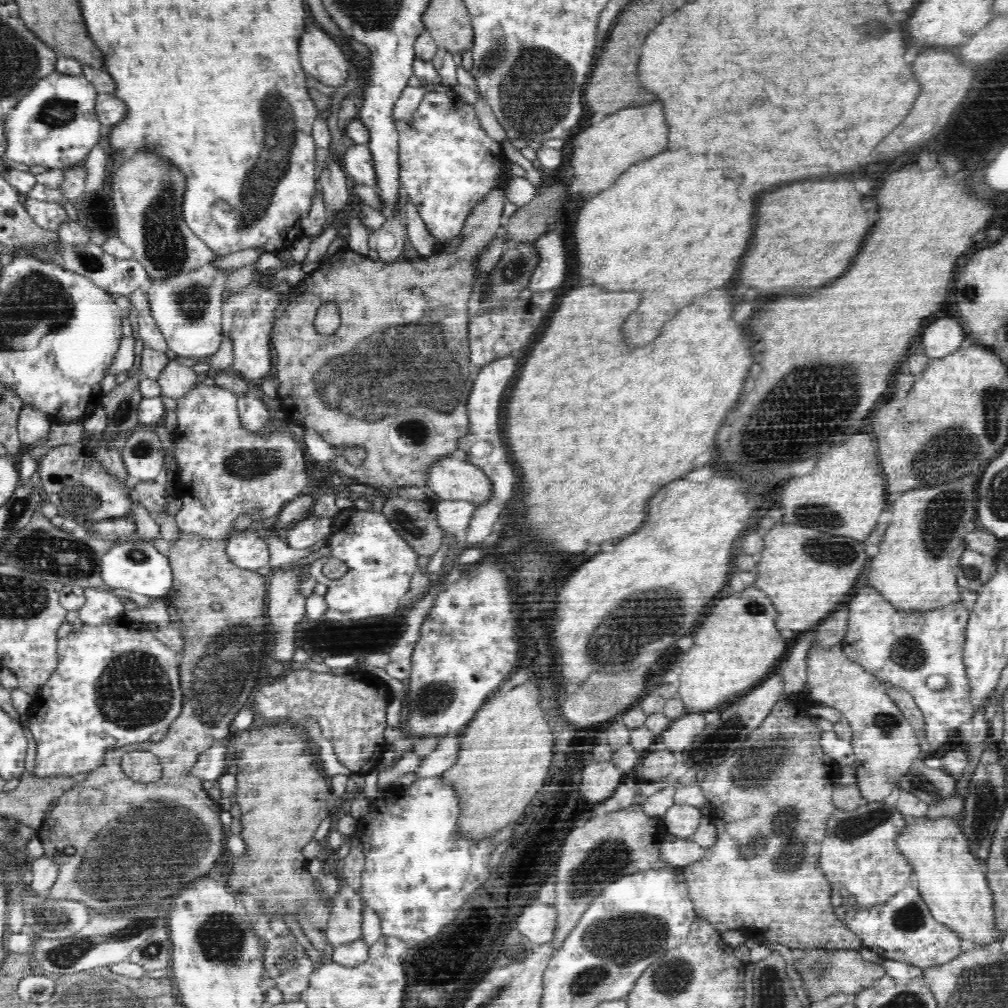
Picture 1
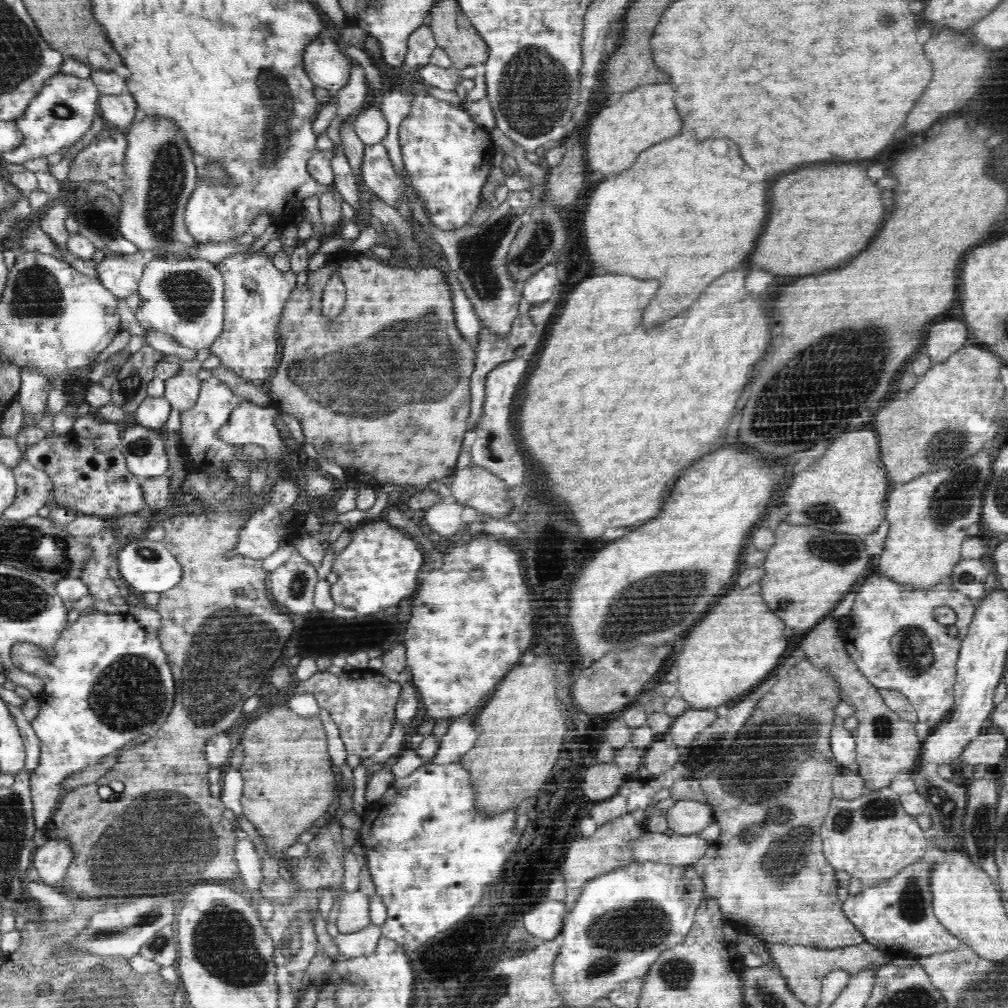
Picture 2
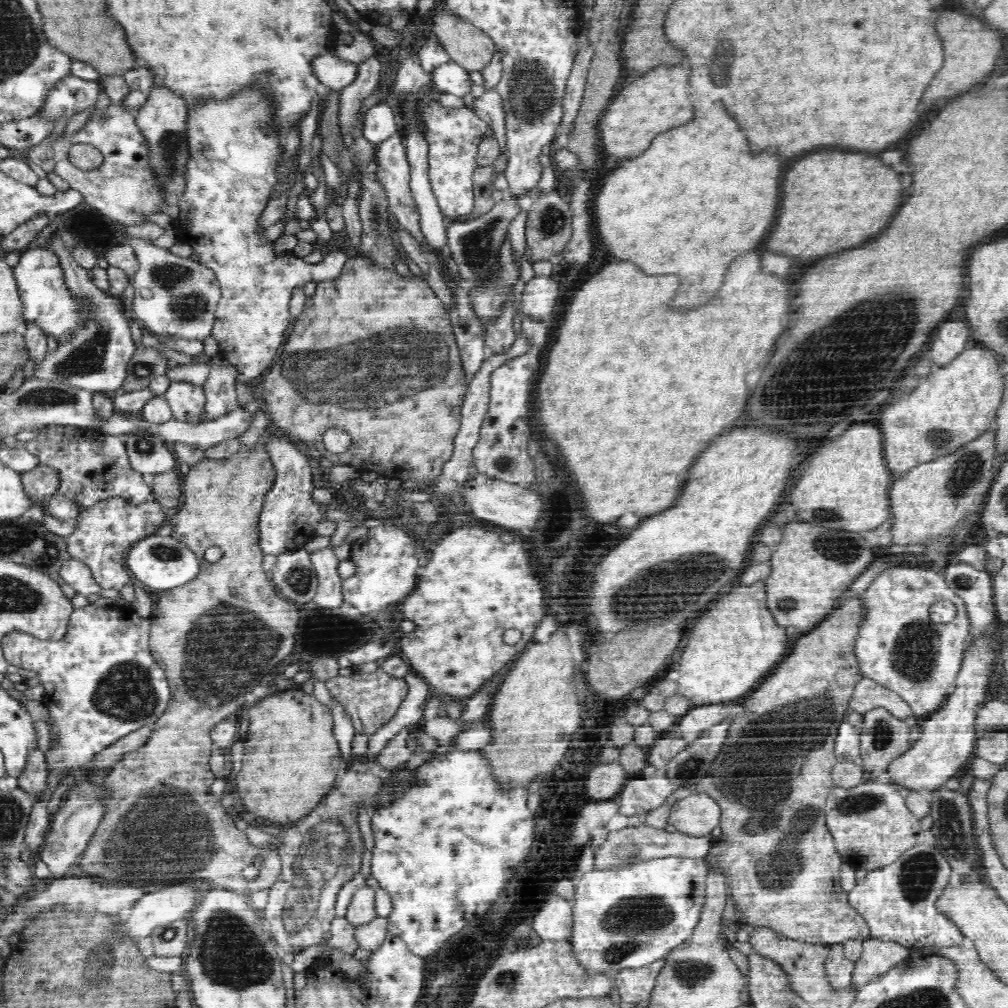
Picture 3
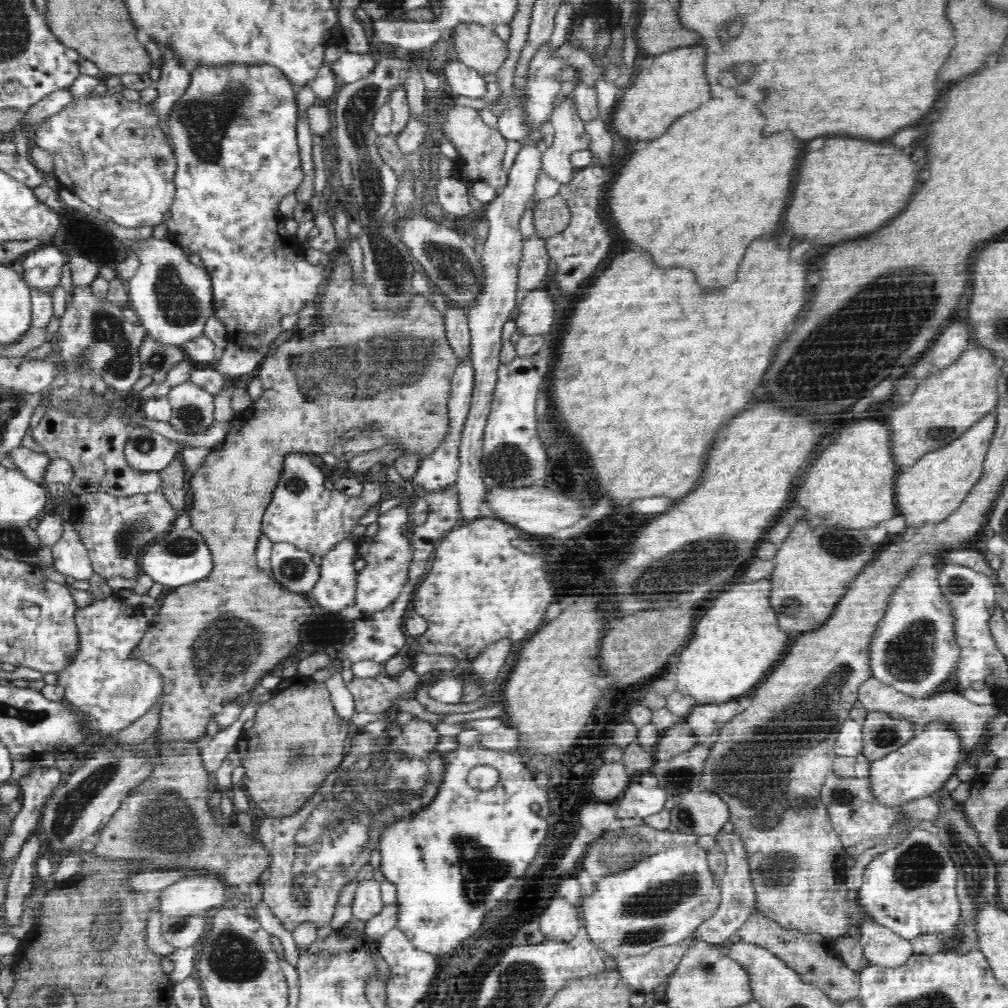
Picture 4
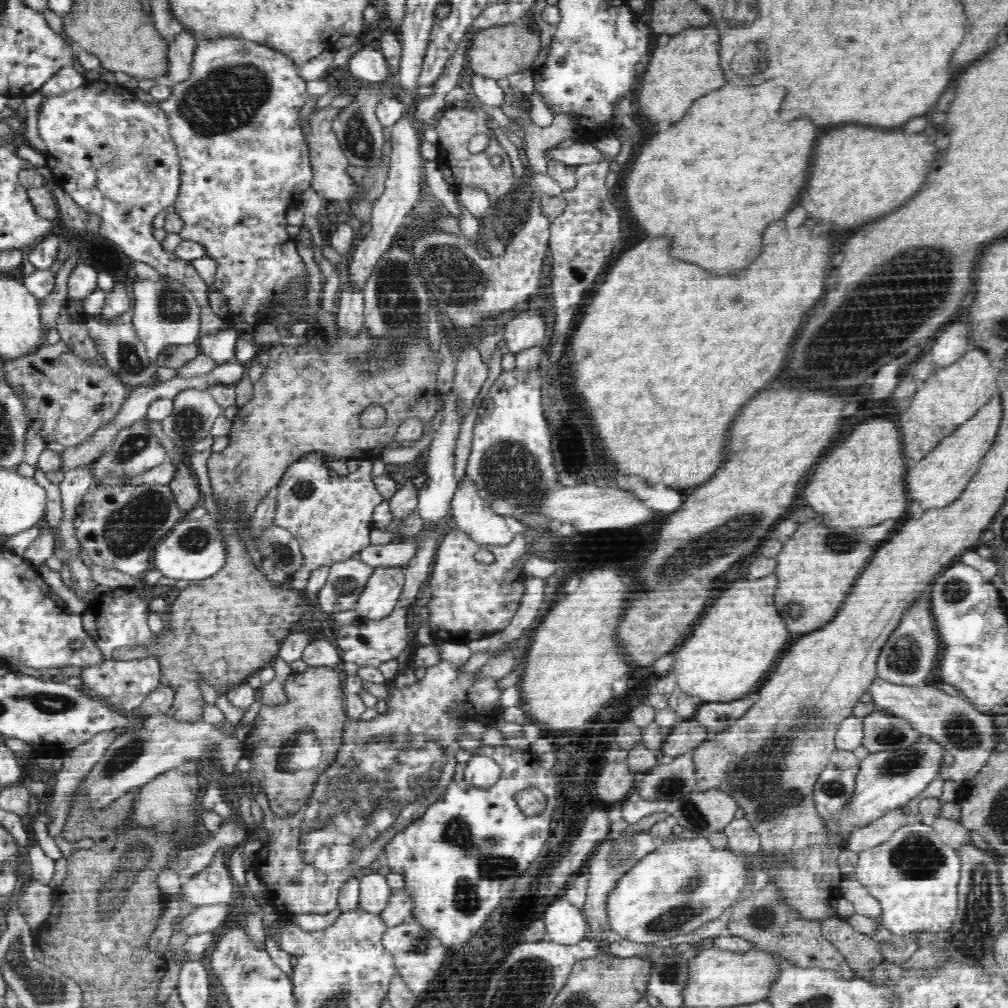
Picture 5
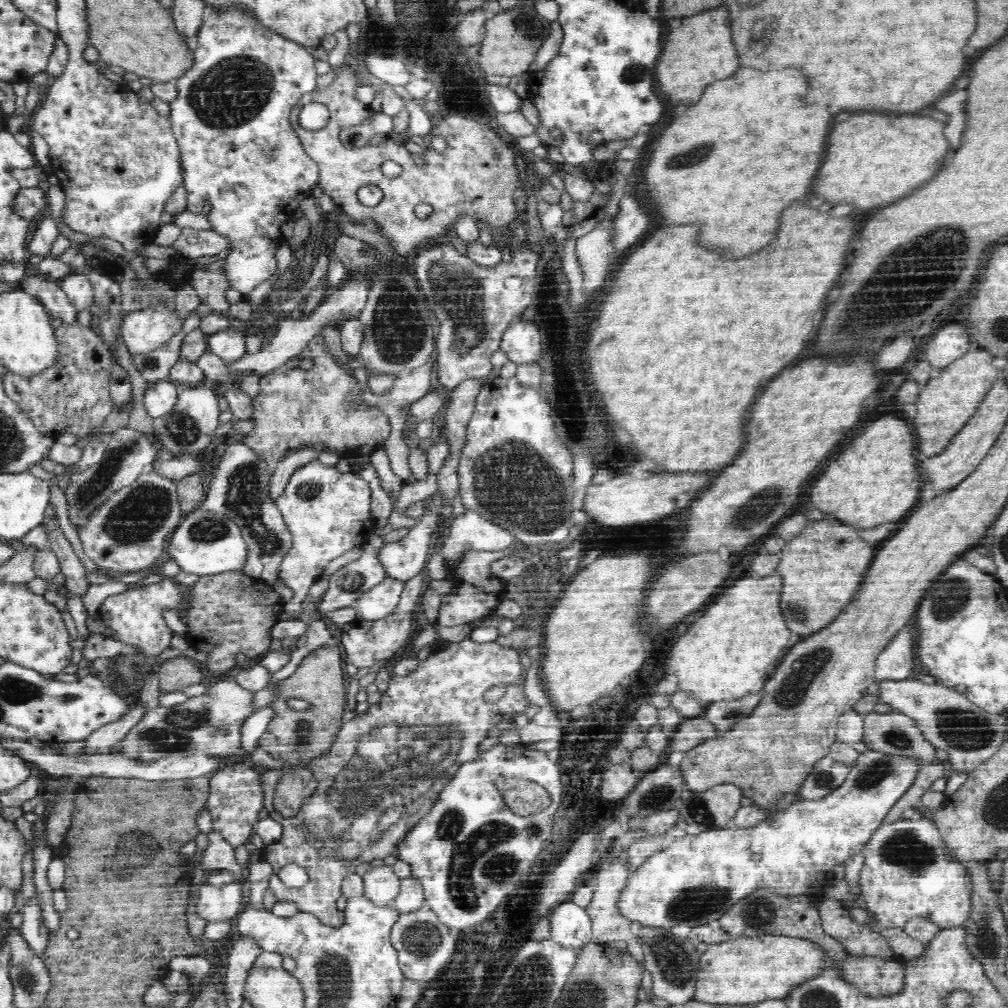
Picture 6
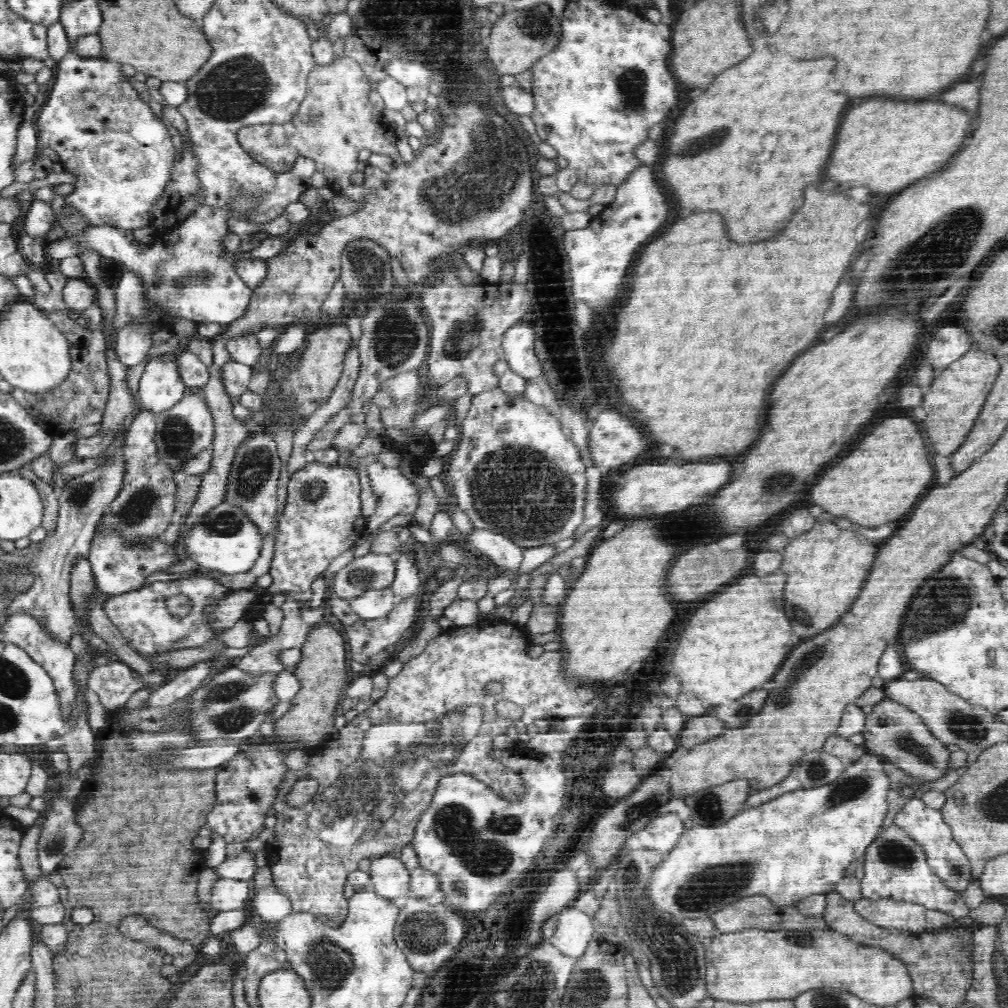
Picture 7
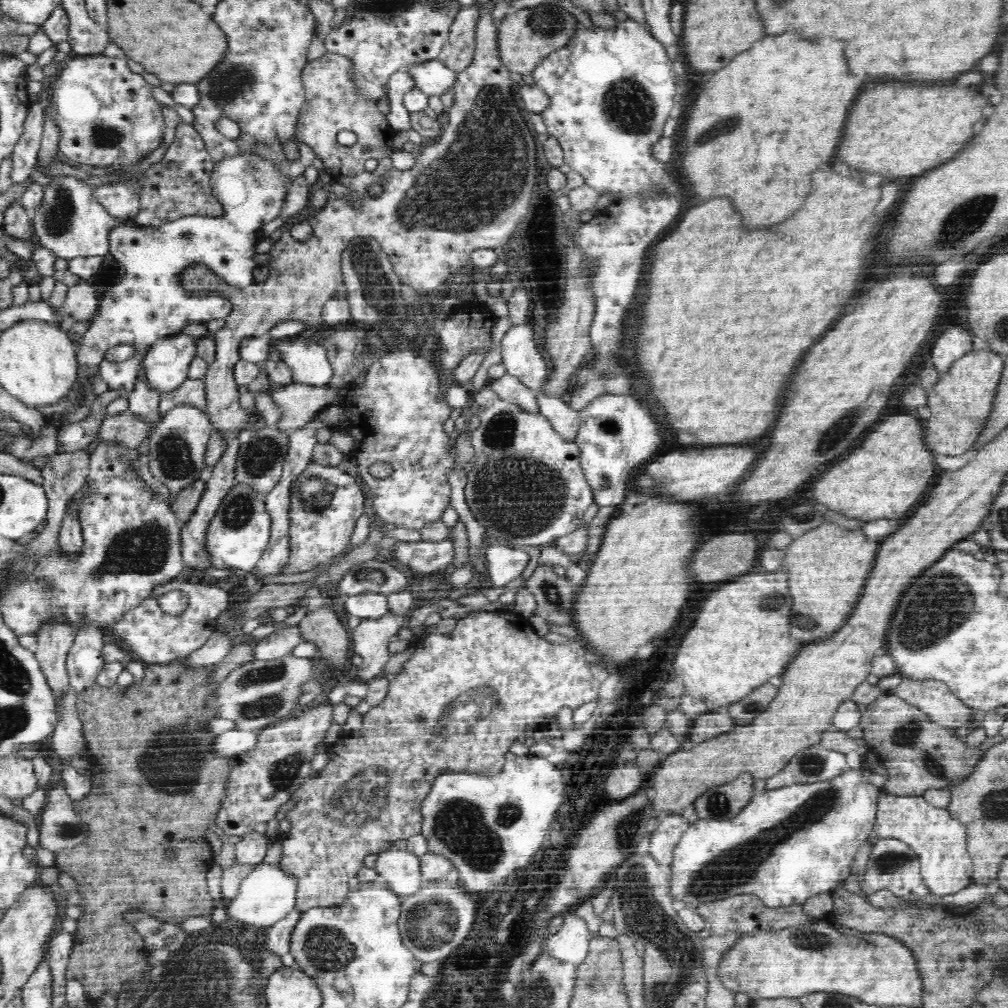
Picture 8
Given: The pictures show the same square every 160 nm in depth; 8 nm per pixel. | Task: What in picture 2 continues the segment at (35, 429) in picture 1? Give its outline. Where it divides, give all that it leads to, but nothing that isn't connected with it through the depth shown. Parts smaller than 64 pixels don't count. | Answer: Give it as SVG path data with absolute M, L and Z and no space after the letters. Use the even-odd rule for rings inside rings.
M26 366L21 369L21 387L19 390L20 408L25 414L25 418L36 418L36 410L44 410L44 406L48 404L50 380L48 376L44 376L37 372L37 368Z

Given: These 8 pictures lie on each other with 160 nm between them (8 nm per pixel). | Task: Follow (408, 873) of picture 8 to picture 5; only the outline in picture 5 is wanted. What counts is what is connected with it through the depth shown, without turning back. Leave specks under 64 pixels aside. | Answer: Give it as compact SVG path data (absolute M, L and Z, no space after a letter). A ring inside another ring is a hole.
M377 872L364 875L359 879L359 908L380 914L392 893L384 875Z

